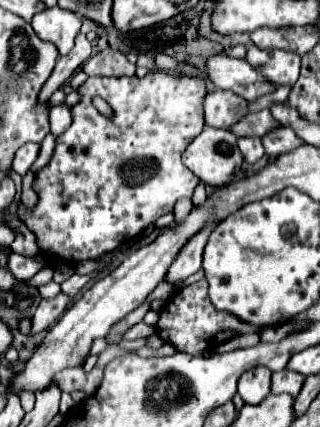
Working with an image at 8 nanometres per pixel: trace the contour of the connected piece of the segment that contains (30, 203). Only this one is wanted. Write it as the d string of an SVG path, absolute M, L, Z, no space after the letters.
M31 170L22 178L22 194L21 201L27 207L27 209L32 209L37 201L37 193L33 191L32 183L34 181L34 174Z

